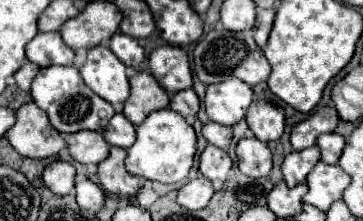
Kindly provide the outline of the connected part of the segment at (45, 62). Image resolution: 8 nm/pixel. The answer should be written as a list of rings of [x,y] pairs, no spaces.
[[[38,32],[26,46],[26,58],[38,66],[72,66],[74,52],[64,44],[58,32]]]

